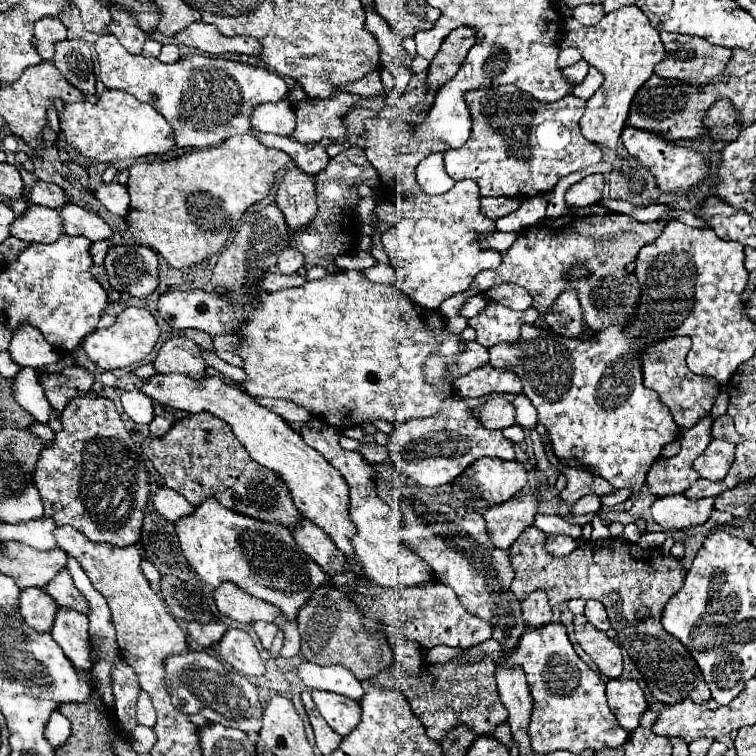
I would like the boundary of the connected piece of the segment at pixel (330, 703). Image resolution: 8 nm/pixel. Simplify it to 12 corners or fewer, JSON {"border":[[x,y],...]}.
{"border":[[312,692],[322,718],[340,736],[360,724],[360,702]]}

